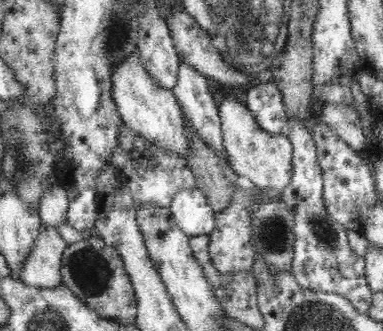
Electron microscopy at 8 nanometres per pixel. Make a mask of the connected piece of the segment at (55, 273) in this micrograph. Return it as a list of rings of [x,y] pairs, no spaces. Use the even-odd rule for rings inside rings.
[[[42,225],[35,246],[20,270],[20,280],[30,287],[56,289],[62,283],[62,257],[67,243],[57,228]]]

